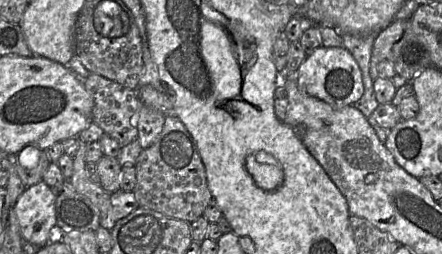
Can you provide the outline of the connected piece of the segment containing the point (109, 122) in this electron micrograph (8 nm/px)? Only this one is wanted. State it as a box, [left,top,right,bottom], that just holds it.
[84,73,142,147]

